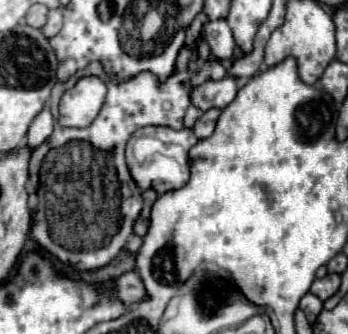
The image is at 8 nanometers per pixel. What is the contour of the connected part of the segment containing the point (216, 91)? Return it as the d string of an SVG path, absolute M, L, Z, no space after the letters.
M231 76L223 80L207 80L201 86L195 86L191 92L191 102L203 112L209 108L225 108L237 94L237 82Z

